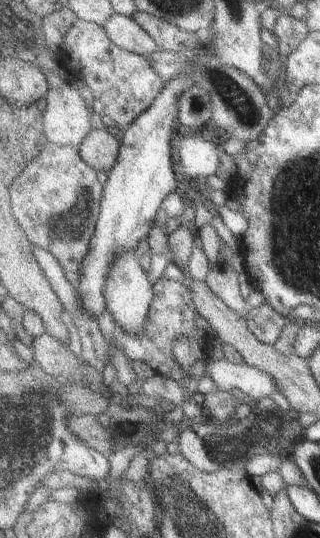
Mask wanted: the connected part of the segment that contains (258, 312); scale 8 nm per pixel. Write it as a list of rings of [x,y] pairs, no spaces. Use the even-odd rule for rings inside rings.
[[[265,303],[253,308],[247,315],[253,333],[272,346],[281,339],[285,327],[295,321],[293,317],[281,315],[271,304]]]

